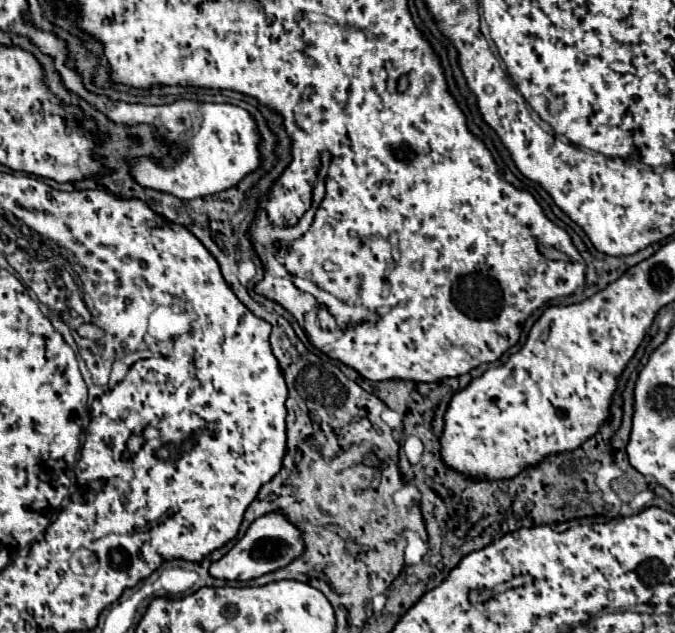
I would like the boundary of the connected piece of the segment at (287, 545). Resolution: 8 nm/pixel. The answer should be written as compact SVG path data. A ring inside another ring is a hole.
M263 515L251 523L247 533L241 537L241 541L235 543L231 551L227 551L219 561L211 563L209 573L215 579L249 581L265 573L283 569L301 553L303 553L303 539L299 539L299 529L291 525L287 519L283 519L283 515Z

